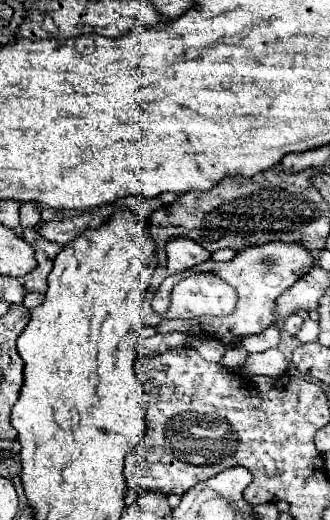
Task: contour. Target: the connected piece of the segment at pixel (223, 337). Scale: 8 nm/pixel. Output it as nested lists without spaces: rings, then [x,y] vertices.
[[[272,241],[268,245],[252,245],[248,249],[242,249],[236,253],[232,261],[218,263],[218,261],[204,261],[196,265],[200,269],[208,269],[218,273],[226,283],[230,283],[236,289],[238,295],[238,305],[234,313],[226,317],[198,317],[190,321],[168,321],[160,323],[156,327],[158,333],[166,331],[182,331],[182,333],[192,333],[192,335],[206,335],[218,337],[222,343],[234,343],[238,337],[250,335],[250,333],[262,333],[272,325],[272,309],[274,301],[290,287],[294,285],[304,273],[308,273],[314,267],[314,257],[304,249],[304,245],[296,243],[282,243],[282,241]]]

